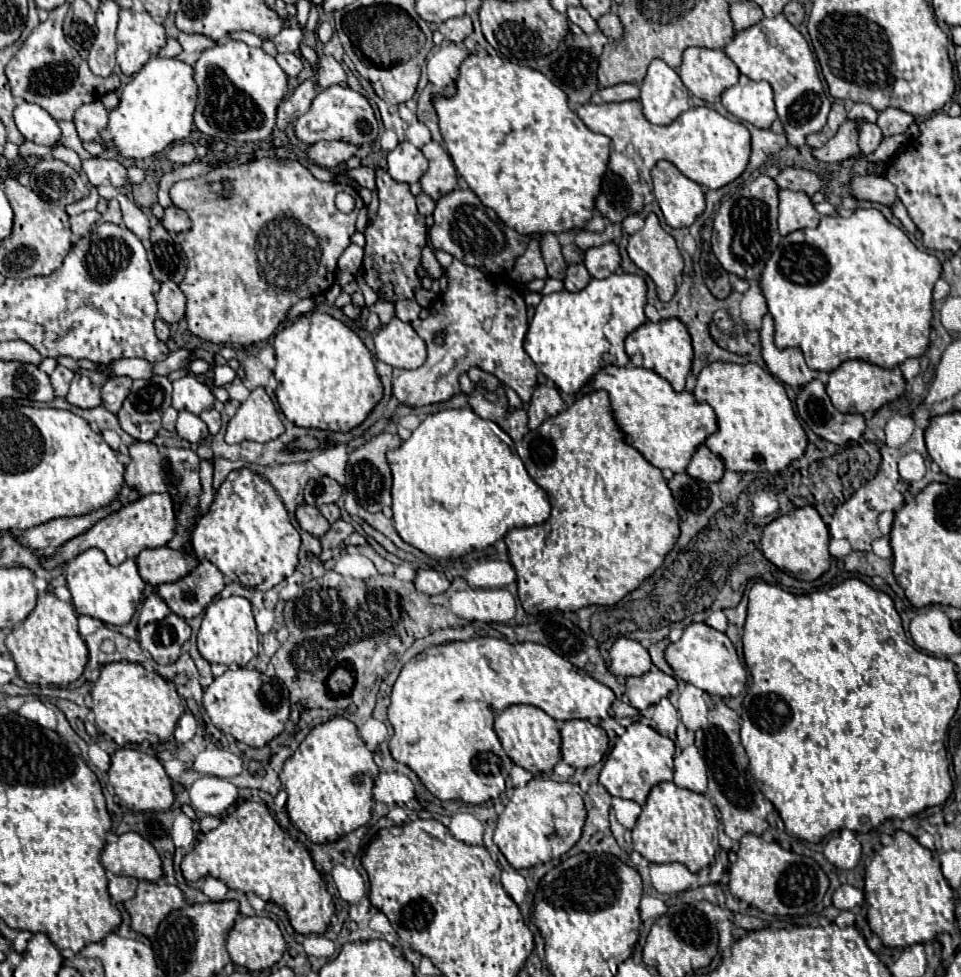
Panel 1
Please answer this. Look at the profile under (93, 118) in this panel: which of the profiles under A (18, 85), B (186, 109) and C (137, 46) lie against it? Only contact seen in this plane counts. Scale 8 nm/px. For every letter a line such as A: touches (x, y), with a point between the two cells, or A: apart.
A: touches (83, 104)
B: touches (103, 129)
C: apart

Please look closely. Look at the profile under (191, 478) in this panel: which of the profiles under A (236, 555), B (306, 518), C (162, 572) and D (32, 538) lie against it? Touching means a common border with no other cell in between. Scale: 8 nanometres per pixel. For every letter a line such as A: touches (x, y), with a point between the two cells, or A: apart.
A: touches (190, 531)
B: apart
C: touches (175, 548)
D: touches (135, 490)

